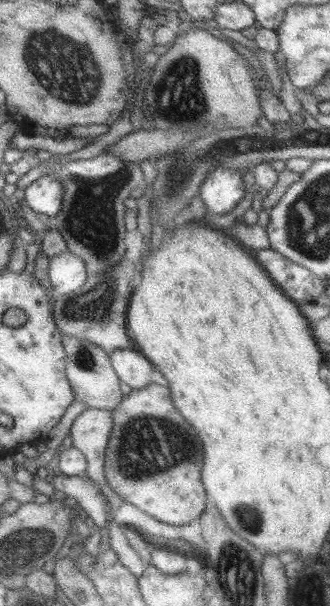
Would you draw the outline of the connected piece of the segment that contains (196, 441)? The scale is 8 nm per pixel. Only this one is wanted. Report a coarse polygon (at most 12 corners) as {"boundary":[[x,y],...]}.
{"boundary":[[164,382],[111,411],[109,487],[164,524],[210,499]]}

